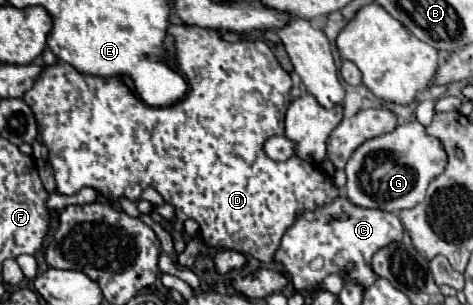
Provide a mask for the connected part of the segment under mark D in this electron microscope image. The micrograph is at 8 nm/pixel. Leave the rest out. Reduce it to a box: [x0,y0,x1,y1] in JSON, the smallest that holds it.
[23,24,341,262]

